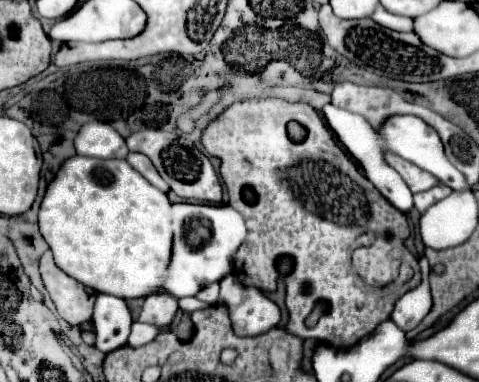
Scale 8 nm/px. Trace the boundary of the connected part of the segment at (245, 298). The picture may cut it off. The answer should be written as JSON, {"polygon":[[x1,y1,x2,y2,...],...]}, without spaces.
{"polygon":[[226,276,220,282,220,302,230,310,232,328,238,336,258,336,280,322,280,308,254,286,242,286]]}

